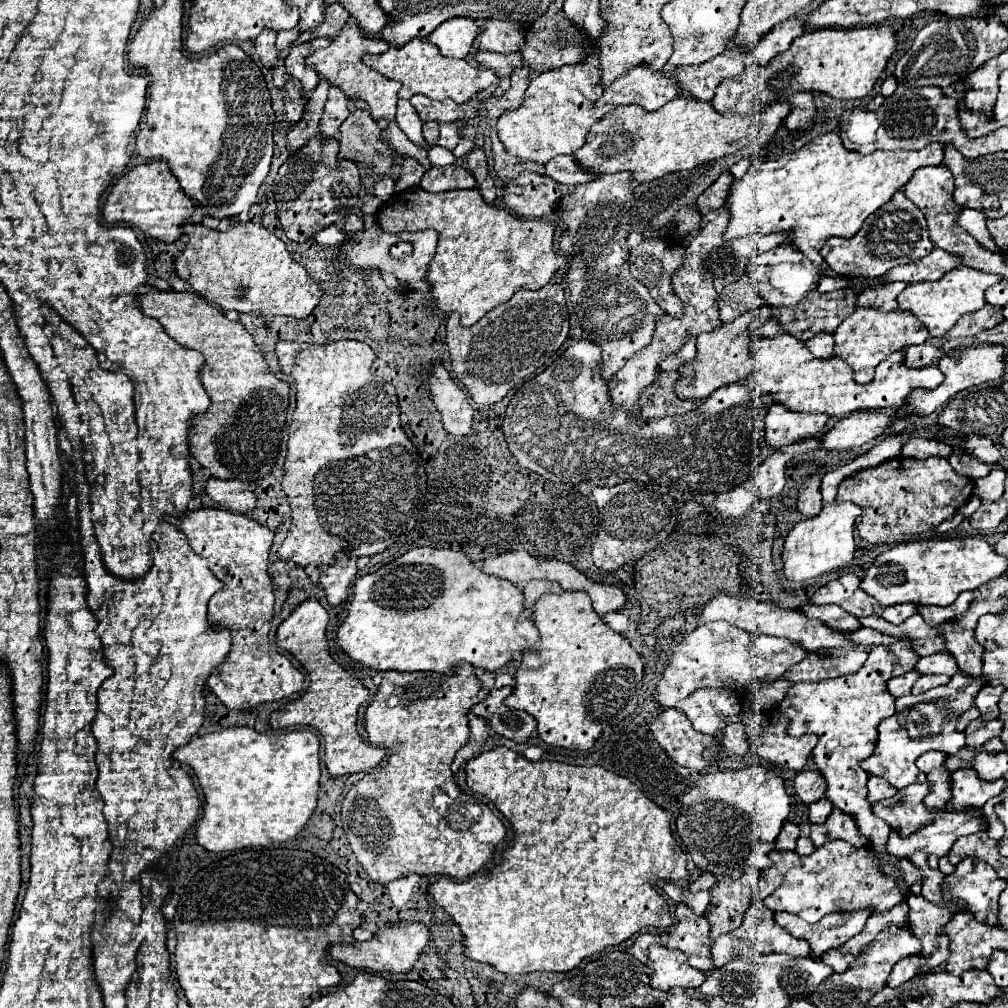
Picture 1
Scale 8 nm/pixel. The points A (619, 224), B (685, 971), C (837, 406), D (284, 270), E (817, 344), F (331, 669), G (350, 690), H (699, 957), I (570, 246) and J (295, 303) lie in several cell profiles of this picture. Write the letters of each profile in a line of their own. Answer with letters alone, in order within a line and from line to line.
A I
B
C
D J
E
F G
H

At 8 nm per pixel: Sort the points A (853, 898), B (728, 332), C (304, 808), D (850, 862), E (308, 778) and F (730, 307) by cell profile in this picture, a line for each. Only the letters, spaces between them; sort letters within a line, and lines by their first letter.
A D
B
C E
F

